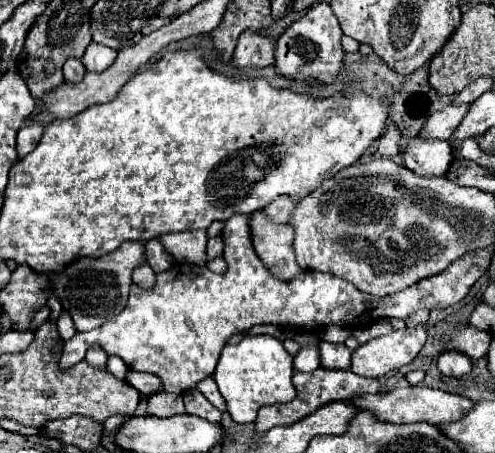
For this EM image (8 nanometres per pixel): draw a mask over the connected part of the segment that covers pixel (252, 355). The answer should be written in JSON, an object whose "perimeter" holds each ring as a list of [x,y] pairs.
{"perimeter":[[[242,336],[238,342],[224,346],[214,380],[220,388],[222,398],[226,400],[226,410],[232,420],[238,424],[248,424],[256,420],[256,414],[262,406],[286,404],[296,398],[296,388],[292,384],[294,366],[292,356],[286,352],[282,342],[274,336]]]}

